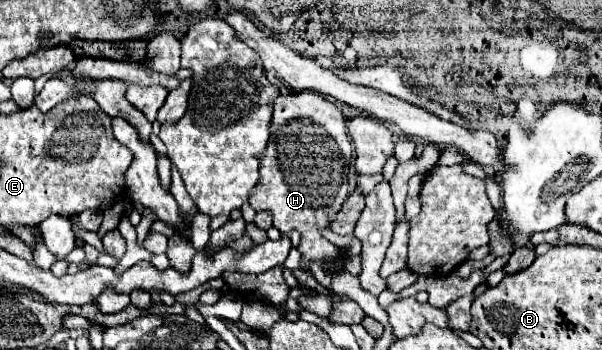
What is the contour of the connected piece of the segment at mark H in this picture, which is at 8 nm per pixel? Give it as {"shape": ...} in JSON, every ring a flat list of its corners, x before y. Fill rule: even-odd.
{"shape":[[313,91,289,93,279,95,273,103,273,119,271,119,271,139,265,151,259,155,259,183,253,187,249,195,249,203,255,211,271,211,273,227,281,233,289,233,297,229,301,233,299,251,303,253,303,269,309,269,311,261,327,263,331,257,341,257,341,251,329,243,321,233,319,227,329,227,329,215,335,215,343,201,349,195,349,163,353,155,353,143,347,135,347,125,343,119,341,109,323,95]]}

